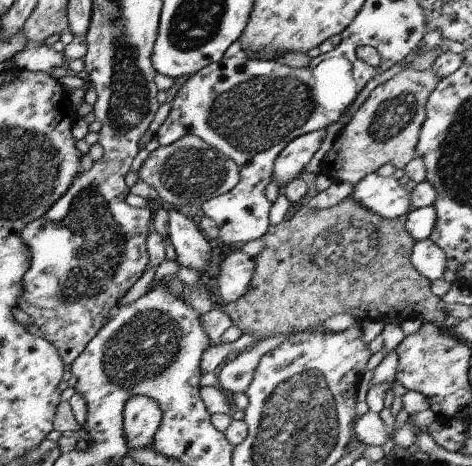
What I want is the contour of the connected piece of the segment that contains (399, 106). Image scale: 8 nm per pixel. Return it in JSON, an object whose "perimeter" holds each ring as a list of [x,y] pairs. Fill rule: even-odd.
{"perimeter":[[[403,68],[377,85],[336,133],[330,150],[320,160],[324,175],[335,183],[347,181],[352,188],[362,177],[375,172],[384,163],[403,169],[415,156],[418,131],[425,119],[424,105],[438,81],[430,69],[418,72]]]}

